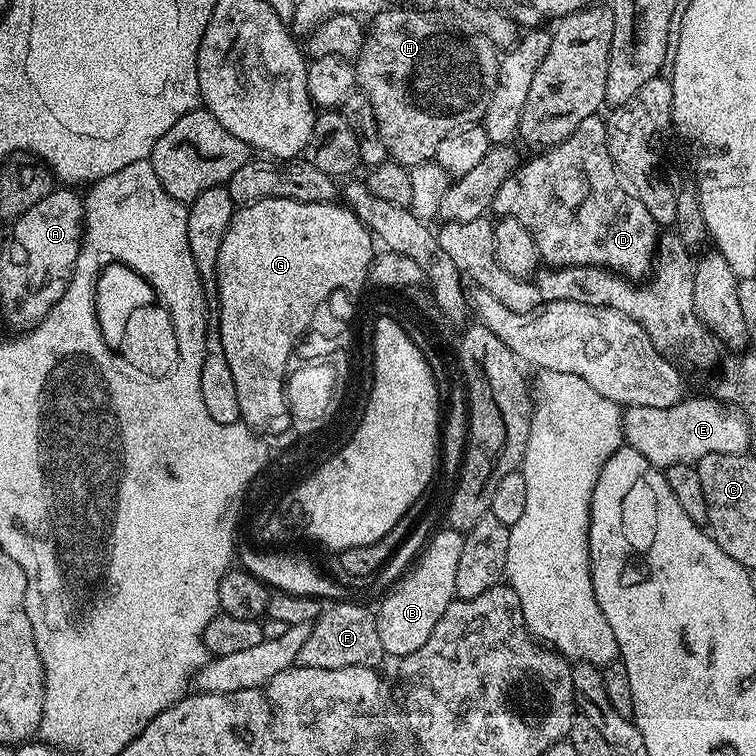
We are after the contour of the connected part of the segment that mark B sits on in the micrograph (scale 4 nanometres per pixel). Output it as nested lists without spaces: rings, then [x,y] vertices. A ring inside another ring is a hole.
[[[444,526],[441,532],[433,534],[425,543],[422,551],[394,587],[379,601],[378,606],[384,609],[384,620],[388,620],[388,632],[392,632],[392,644],[384,640],[382,646],[389,657],[403,658],[430,638],[438,618],[446,614],[446,606],[456,599],[454,577],[458,574],[458,558],[462,558],[462,546],[465,533],[456,532],[450,526]]]

